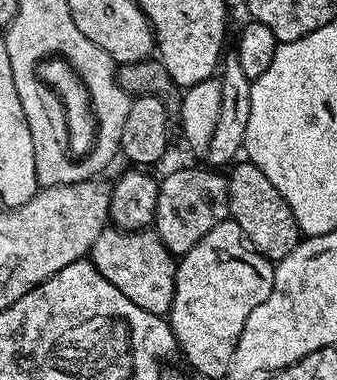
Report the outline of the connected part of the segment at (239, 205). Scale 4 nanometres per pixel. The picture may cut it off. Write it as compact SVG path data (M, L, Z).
M248 160L238 161L228 171L227 177L229 179L229 218L231 221L239 224L239 228L243 228L245 239L264 258L270 260L286 258L302 241L303 235L297 227L297 221L287 200L279 196L279 188L275 188L275 184L271 184L271 180L263 176L261 169Z

